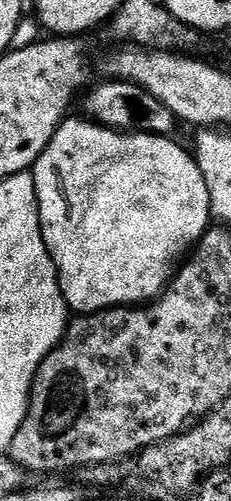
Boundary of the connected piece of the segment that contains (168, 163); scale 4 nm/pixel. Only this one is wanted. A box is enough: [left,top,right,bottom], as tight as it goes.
[31,115,211,314]

